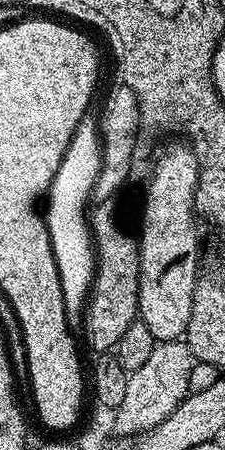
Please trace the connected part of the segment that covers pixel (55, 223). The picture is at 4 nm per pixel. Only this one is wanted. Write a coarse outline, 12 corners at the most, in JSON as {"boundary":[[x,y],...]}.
{"boundary":[[94,111],[51,180],[47,233],[67,322],[83,323],[95,250],[83,207],[99,176]]}

